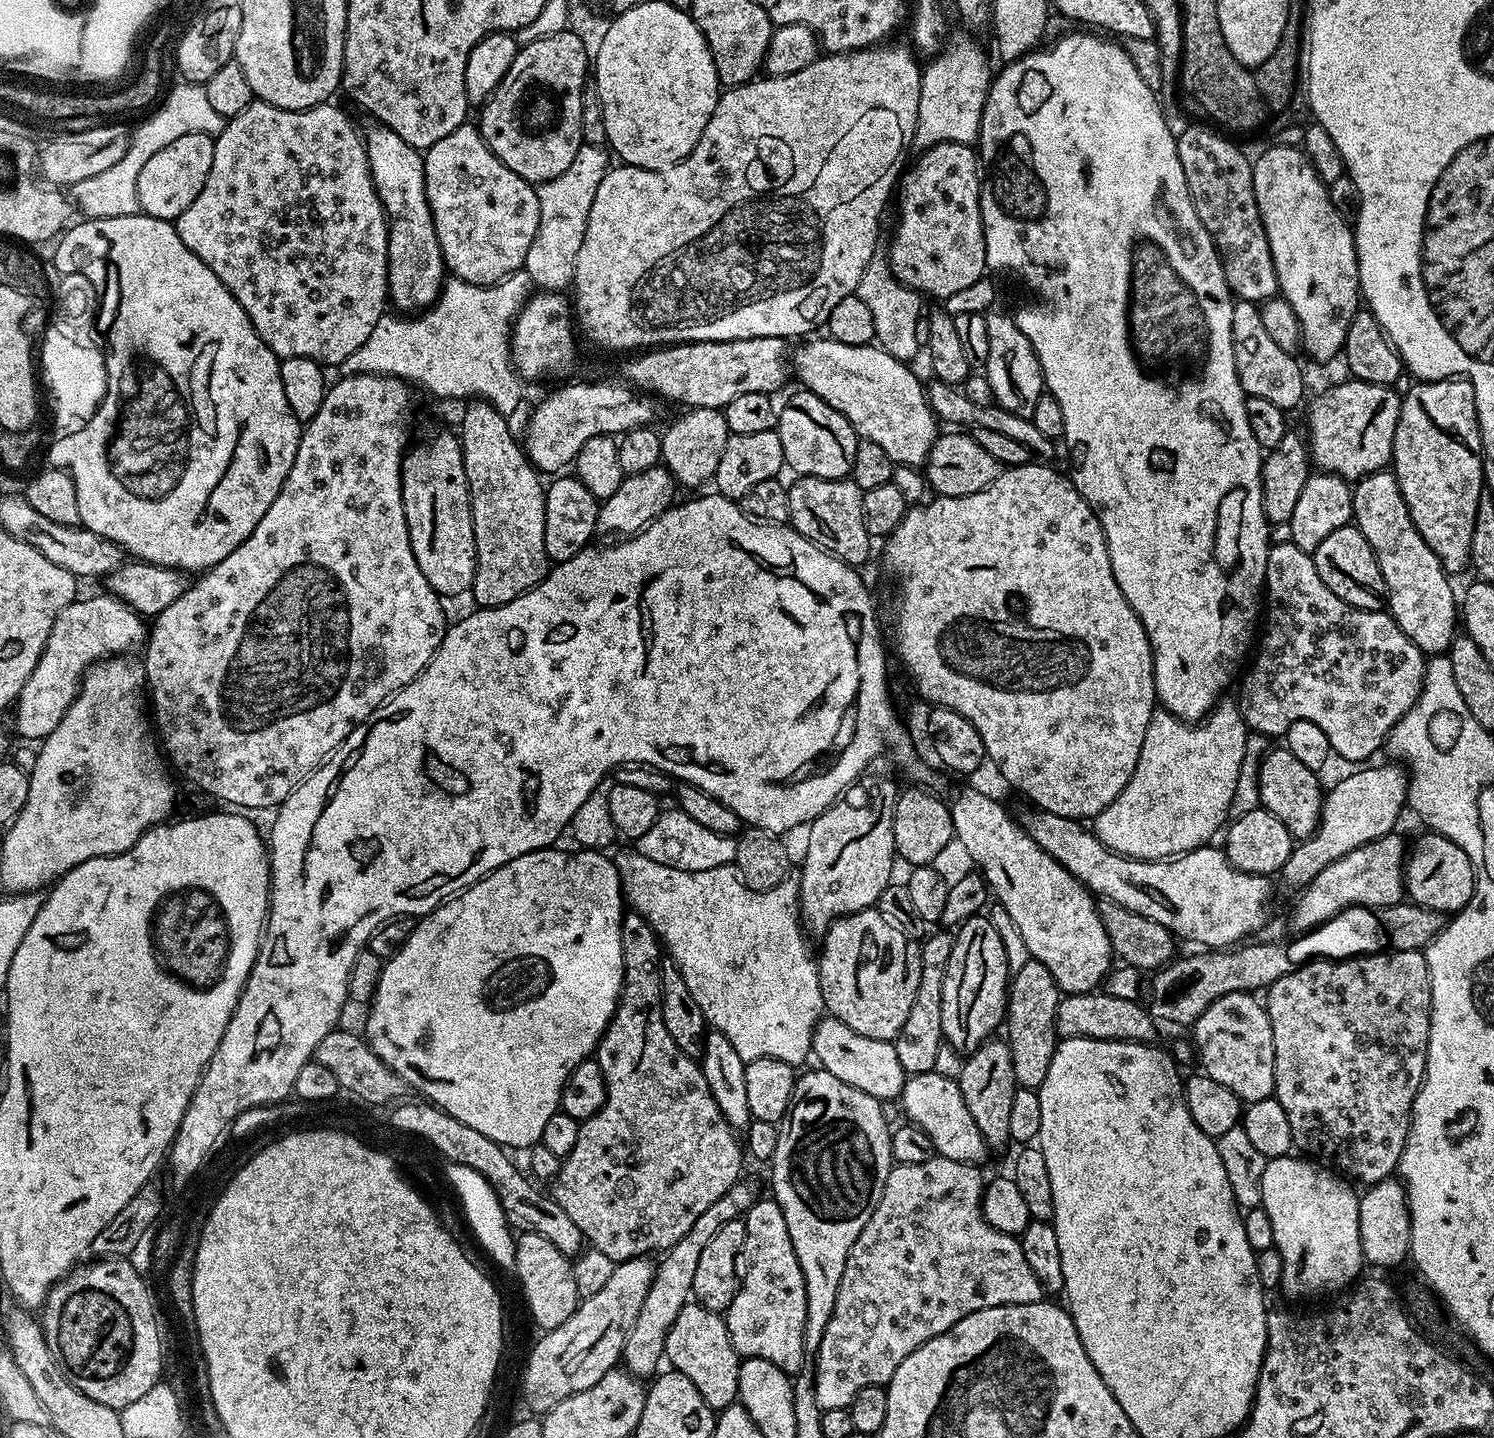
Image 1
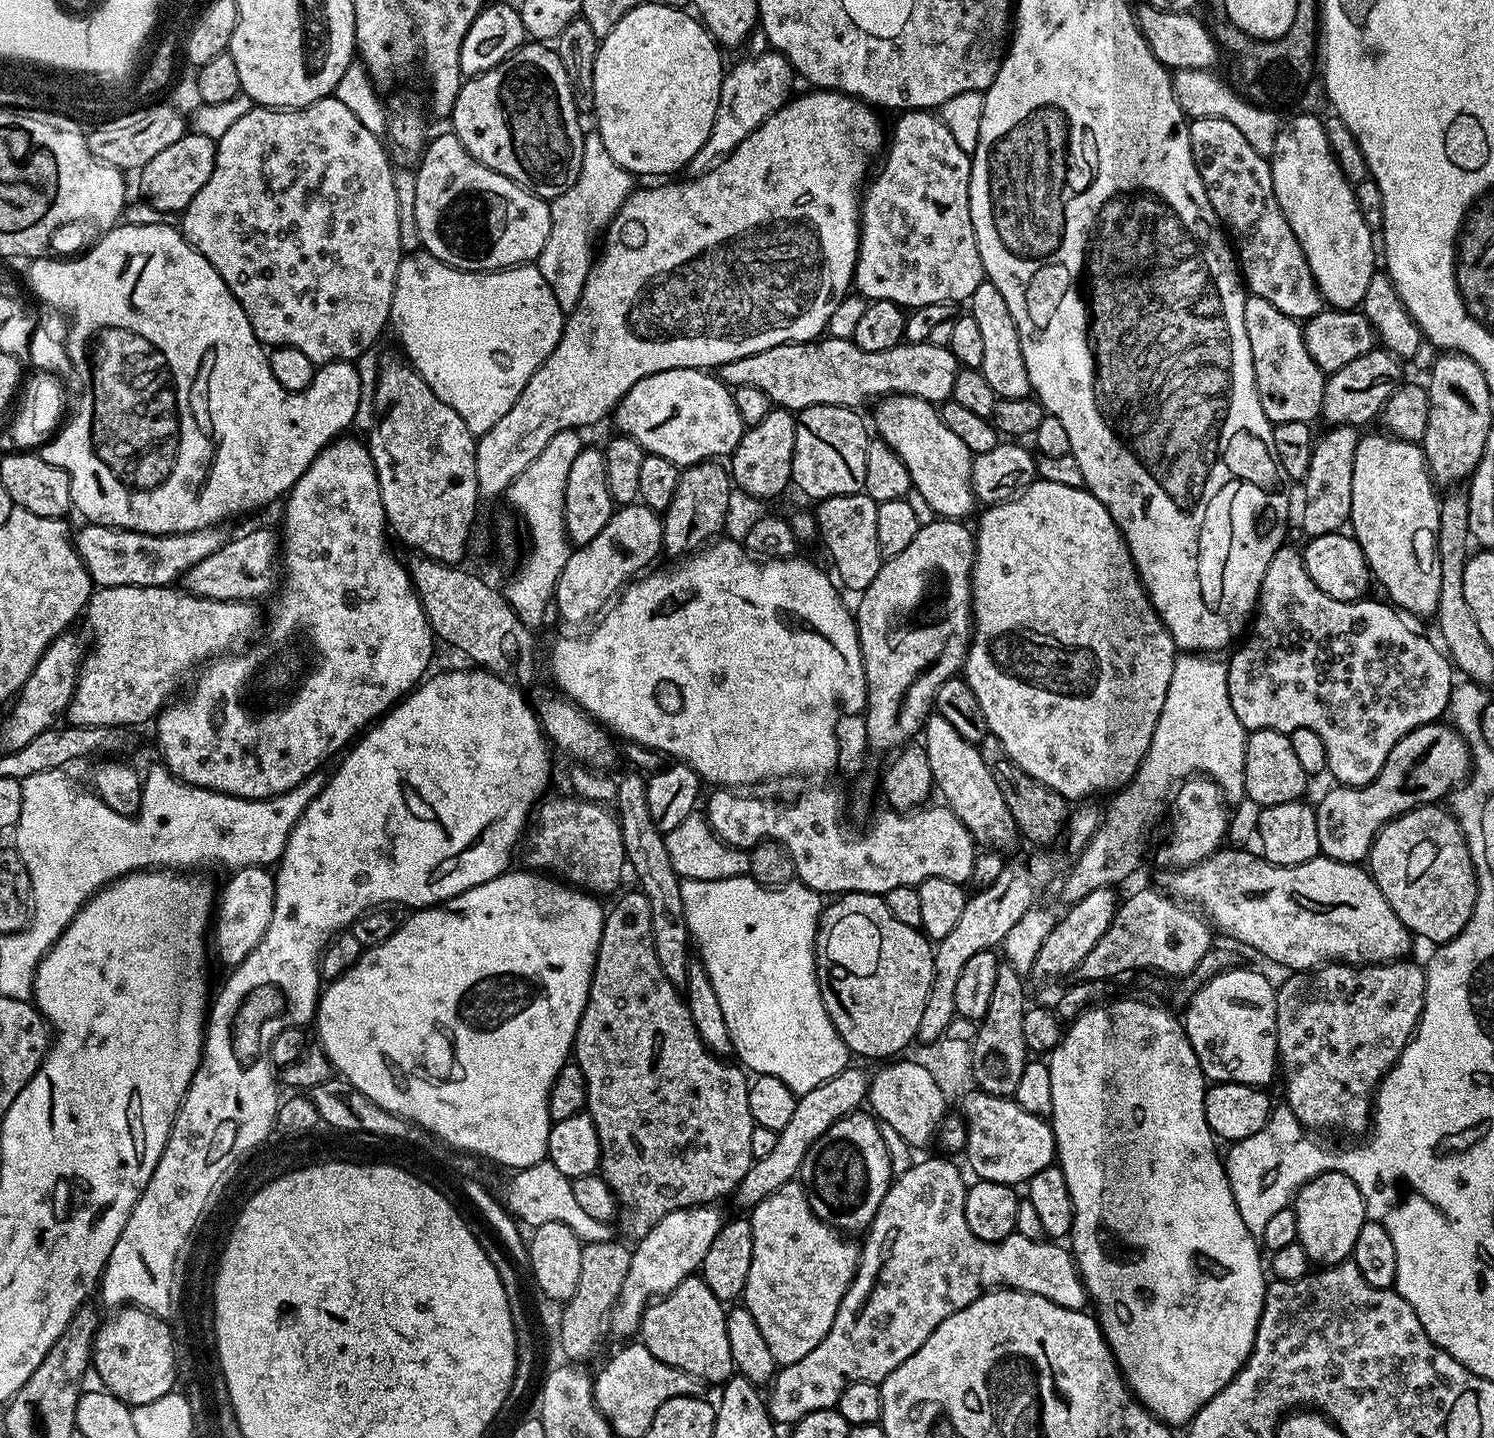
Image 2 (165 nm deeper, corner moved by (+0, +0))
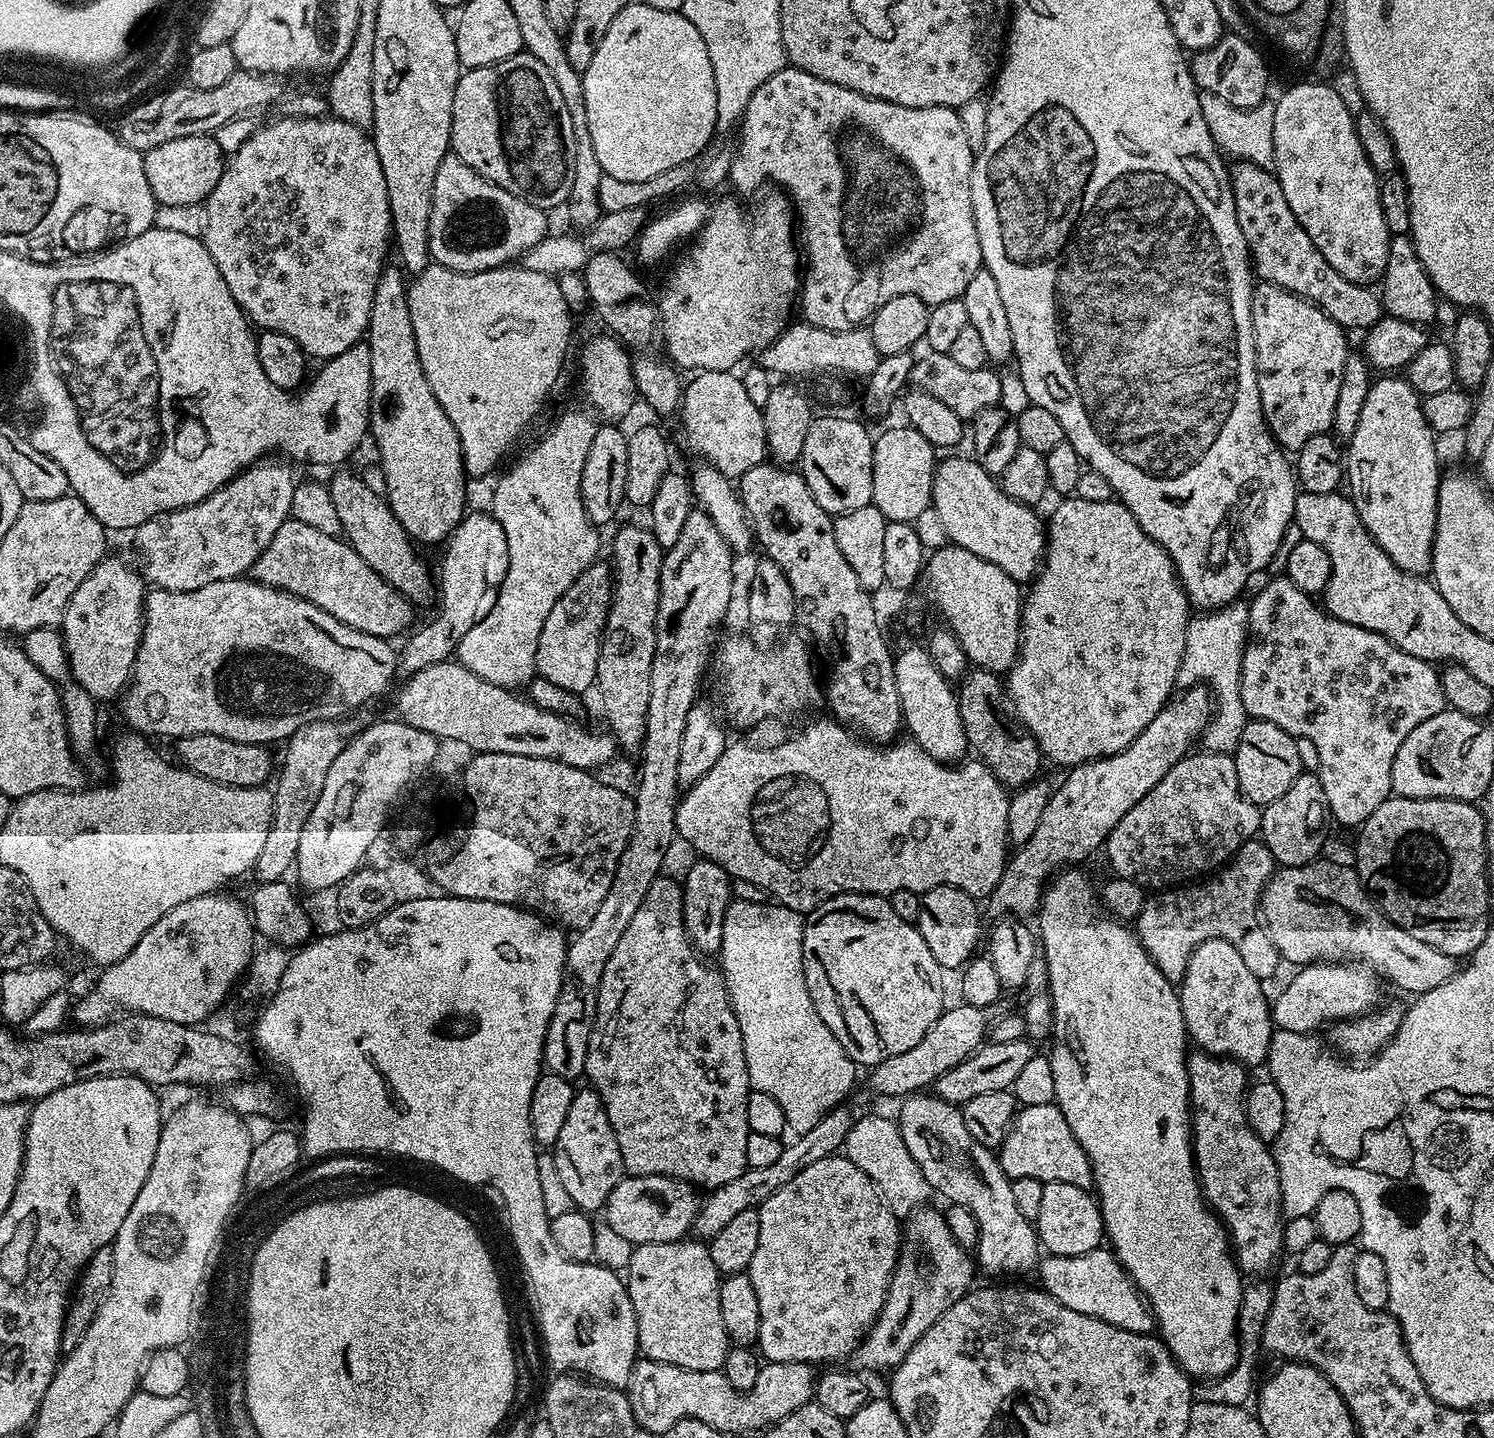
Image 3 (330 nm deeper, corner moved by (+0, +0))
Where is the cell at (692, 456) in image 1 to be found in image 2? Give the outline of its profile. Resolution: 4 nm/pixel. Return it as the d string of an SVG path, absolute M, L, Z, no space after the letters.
M703 460L702 463L691 464L681 471L674 498L668 509L662 513L665 553L683 558L705 547L723 526L724 519L728 516L728 507L732 504L734 485L729 469L722 465L723 463L715 460Z

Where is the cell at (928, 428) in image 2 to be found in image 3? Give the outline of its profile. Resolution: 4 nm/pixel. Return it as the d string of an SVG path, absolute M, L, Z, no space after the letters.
M948 454L948 456L939 461L936 465L936 473L934 474L934 486L932 487L932 508L937 511L939 521L945 530L947 539L953 544L962 546L966 550L970 550L970 554L978 554L978 558L986 558L986 562L994 562L994 566L1002 566L1002 570L1006 570L1006 574L1010 574L1010 578L1014 578L1018 582L1028 582L1035 577L1038 569L1041 567L1044 554L1046 551L1046 524L1043 519L1036 517L1037 509L1035 507L1019 504L1014 498L1010 498L1004 493L1003 487L998 483L997 477L986 474L986 470L982 470L982 466L975 458L968 460L964 456L952 456L956 454Z

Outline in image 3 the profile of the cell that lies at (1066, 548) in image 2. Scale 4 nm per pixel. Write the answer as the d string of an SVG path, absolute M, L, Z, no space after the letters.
M1064 498L1060 502L1053 510L1052 517L1047 517L1046 520L1046 551L1042 567L1031 581L1032 589L1029 592L1027 589L1022 600L1020 653L1016 656L1015 664L1006 673L1006 691L1016 719L1026 725L1028 733L1036 739L1041 753L1047 759L1049 756L1056 764L1075 766L1126 750L1126 746L1130 746L1130 742L1134 742L1134 738L1138 738L1138 734L1142 734L1142 730L1146 730L1146 726L1150 726L1150 722L1154 722L1157 714L1164 709L1173 695L1172 687L1178 684L1182 650L1186 646L1190 605L1188 595L1184 593L1176 568L1166 550L1162 550L1162 546L1158 546L1158 542L1154 542L1154 538L1150 538L1146 530L1142 530L1142 526L1138 526L1134 514L1130 514L1125 504L1115 498L1106 502Z

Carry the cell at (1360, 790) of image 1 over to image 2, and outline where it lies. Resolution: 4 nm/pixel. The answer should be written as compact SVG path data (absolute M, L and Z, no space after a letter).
M1444 722L1423 724L1410 734L1403 736L1390 750L1382 770L1378 770L1371 784L1361 788L1332 786L1332 789L1315 805L1318 822L1318 842L1323 855L1332 860L1341 860L1347 864L1360 864L1367 857L1376 836L1391 820L1406 814L1415 808L1423 808L1425 804L1436 804L1449 795L1457 786L1464 783L1470 775L1472 767L1472 750L1468 741L1456 731L1455 727Z

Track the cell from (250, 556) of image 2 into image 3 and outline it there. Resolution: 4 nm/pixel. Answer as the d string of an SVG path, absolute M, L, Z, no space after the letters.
M284 520L274 538L270 538L266 550L253 562L250 576L257 584L289 592L326 610L326 614L338 618L338 622L367 636L393 638L413 627L413 605L398 589L366 566L347 540L326 534L318 530L318 526L306 526L306 522Z

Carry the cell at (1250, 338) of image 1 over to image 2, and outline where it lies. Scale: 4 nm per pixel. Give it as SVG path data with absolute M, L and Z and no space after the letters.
M1249 295L1244 302L1244 321L1246 322L1246 338L1250 338L1250 354L1254 362L1254 378L1258 390L1258 402L1262 402L1262 410L1273 426L1282 422L1312 422L1320 416L1322 394L1326 374L1310 358L1310 350L1306 350L1306 342L1301 325L1292 320L1282 310L1270 306L1266 298Z

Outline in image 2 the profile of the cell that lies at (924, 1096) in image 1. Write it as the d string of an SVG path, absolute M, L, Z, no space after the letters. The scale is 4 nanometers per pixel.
M979 1090L964 1094L959 1104L959 1111L968 1125L966 1157L972 1167L973 1177L1020 1186L1038 1174L1038 1170L1053 1163L1056 1139L1052 1125L1045 1117L1022 1110L1015 1099L990 1096Z

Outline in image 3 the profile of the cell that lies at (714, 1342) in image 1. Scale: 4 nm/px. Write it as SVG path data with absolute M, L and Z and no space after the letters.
M685 1238L669 1244L635 1245L626 1269L626 1287L636 1315L636 1342L639 1351L647 1359L686 1370L721 1371L730 1347L726 1326L722 1326L722 1306L718 1306L721 1279L722 1274L714 1266L714 1258L710 1258L708 1253L708 1244L699 1239Z

